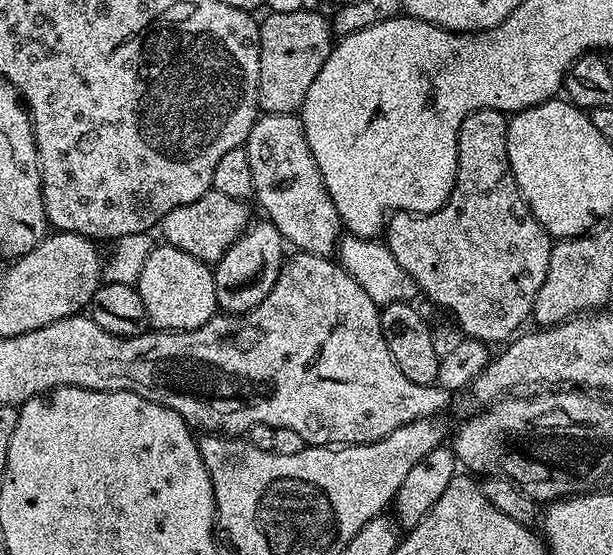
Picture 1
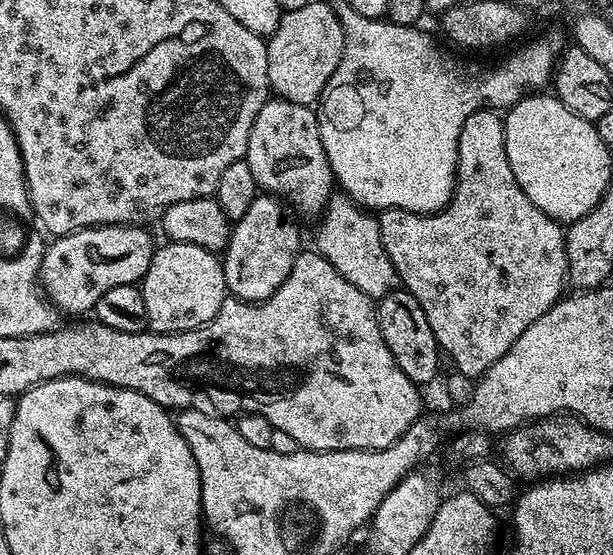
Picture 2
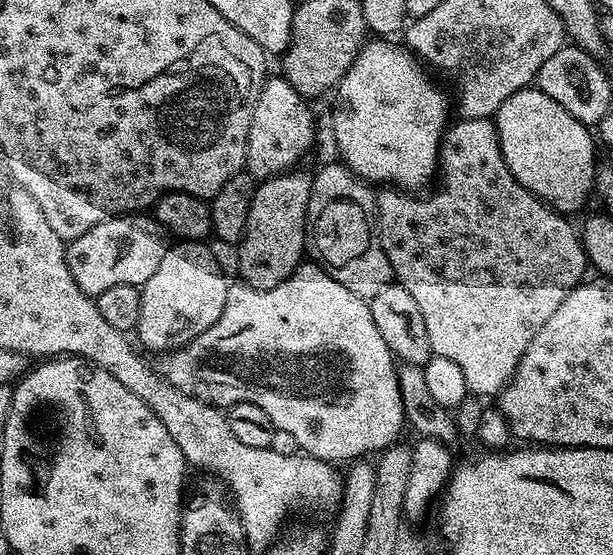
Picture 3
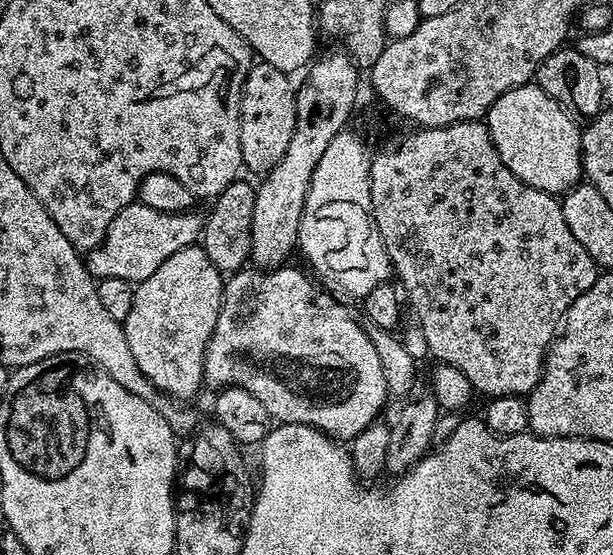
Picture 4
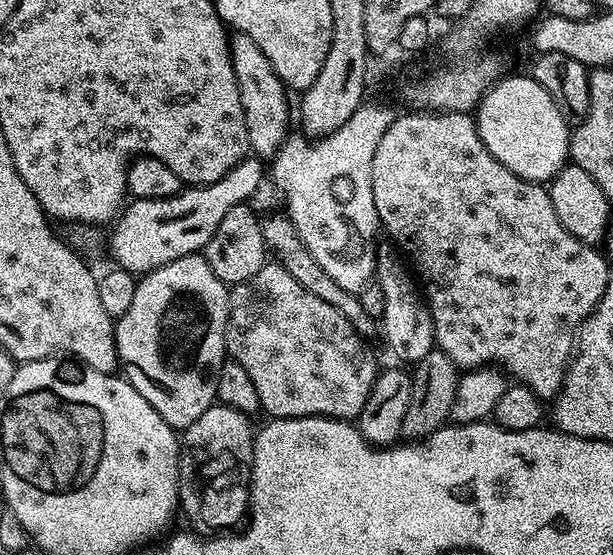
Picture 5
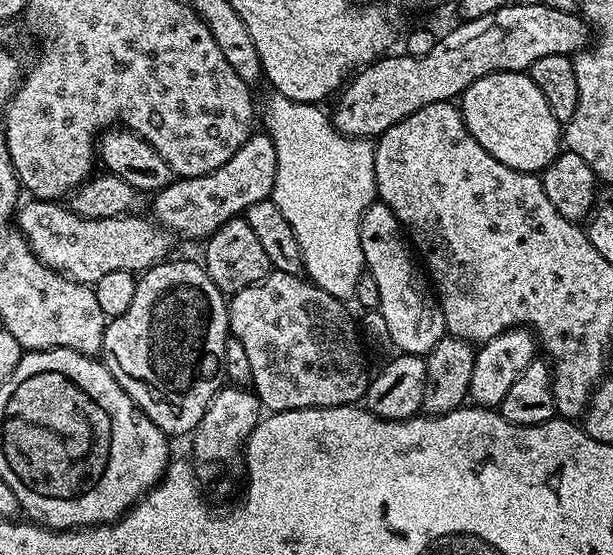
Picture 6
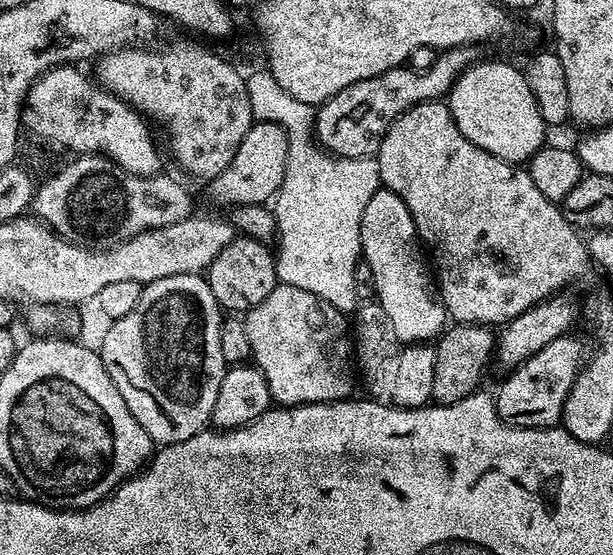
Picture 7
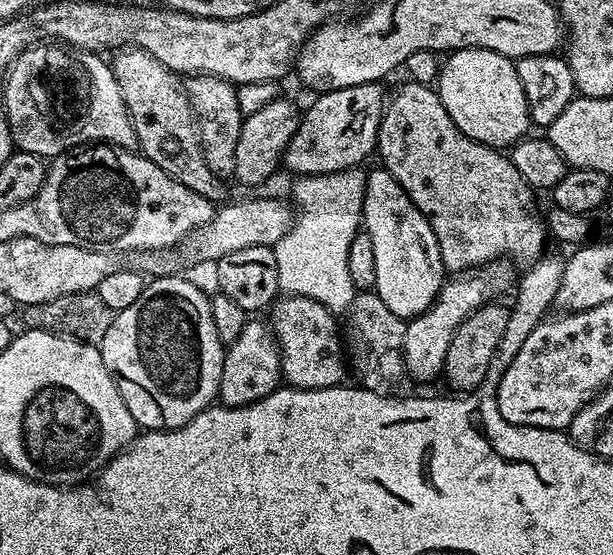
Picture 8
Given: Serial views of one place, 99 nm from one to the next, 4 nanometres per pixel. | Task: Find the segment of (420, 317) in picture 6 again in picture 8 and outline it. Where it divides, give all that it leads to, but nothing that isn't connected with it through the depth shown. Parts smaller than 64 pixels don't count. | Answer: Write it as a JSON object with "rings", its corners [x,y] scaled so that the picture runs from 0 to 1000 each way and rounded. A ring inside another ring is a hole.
{"rings":[[[623,299],[599,305],[594,321],[594,378],[591,411],[607,438],[607,490],[613,495],[612,530],[656,578],[688,566],[711,541],[728,503],[715,429],[701,414],[701,400],[669,364],[662,342],[649,335],[649,321]]]}

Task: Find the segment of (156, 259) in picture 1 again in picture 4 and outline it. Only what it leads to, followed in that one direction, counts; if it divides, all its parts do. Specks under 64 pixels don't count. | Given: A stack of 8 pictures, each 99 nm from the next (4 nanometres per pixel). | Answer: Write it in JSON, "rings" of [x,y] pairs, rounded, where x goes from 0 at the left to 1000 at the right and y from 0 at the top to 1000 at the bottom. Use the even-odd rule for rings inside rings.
{"rings":[[[315,443],[290,450],[290,458],[277,458],[277,465],[245,494],[245,501],[220,514],[219,551],[212,551],[212,566],[206,566],[199,578],[206,616],[212,616],[212,638],[219,638],[219,652],[225,652],[235,679],[289,724],[312,723],[307,719],[325,703],[326,692],[334,690],[333,640],[365,542],[365,508],[367,499],[352,485],[349,472],[343,472],[331,445]]]}

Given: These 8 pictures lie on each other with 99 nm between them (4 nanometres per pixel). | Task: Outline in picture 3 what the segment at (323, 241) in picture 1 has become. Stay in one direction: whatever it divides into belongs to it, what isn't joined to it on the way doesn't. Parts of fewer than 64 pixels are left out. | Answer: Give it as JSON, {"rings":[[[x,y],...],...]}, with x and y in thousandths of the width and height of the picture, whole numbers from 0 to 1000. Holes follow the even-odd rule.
{"rings":[[[460,137],[439,139],[423,166],[403,241],[400,305],[413,323],[437,323],[478,305],[512,256],[512,216],[498,175],[486,171]]]}

